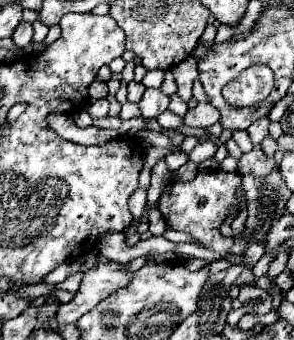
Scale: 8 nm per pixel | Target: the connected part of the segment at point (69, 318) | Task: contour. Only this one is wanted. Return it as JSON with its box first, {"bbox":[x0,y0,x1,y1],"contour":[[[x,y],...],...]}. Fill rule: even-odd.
{"bbox":[55,263,131,323],"contour":[[[107,263],[99,265],[95,269],[89,269],[83,275],[81,289],[75,293],[73,301],[67,305],[59,305],[59,311],[55,315],[57,323],[75,323],[81,315],[93,309],[101,299],[109,297],[119,287],[125,287],[131,279],[131,271],[121,271],[119,263]]]}

